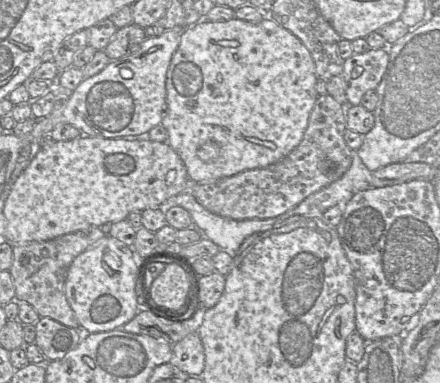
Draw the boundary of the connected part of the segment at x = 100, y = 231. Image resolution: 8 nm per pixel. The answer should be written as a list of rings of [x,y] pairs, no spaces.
[[[93,227],[45,242],[13,245],[13,261],[9,272],[15,286],[15,301],[31,305],[40,318],[51,318],[67,327],[80,324],[65,295],[68,267],[79,254],[106,235],[106,228]]]

